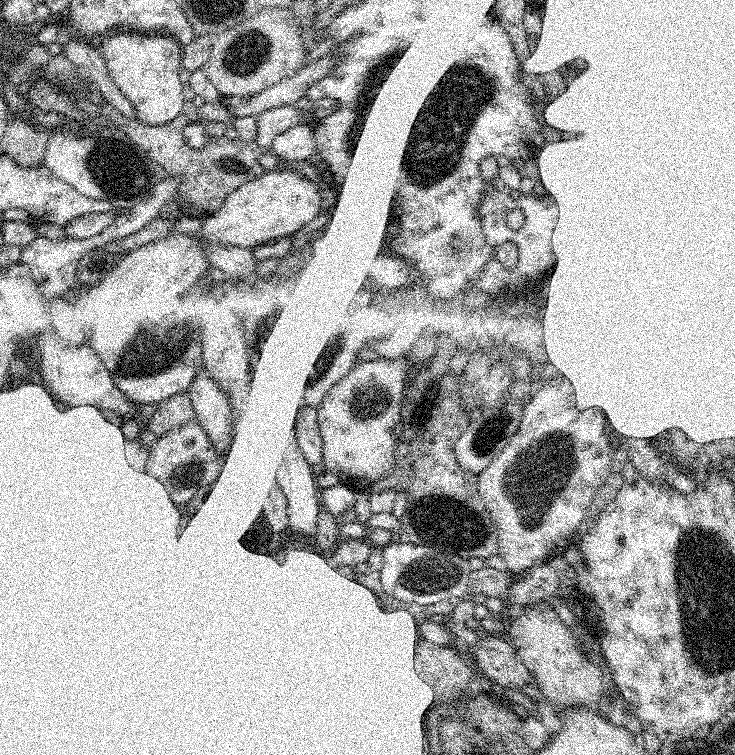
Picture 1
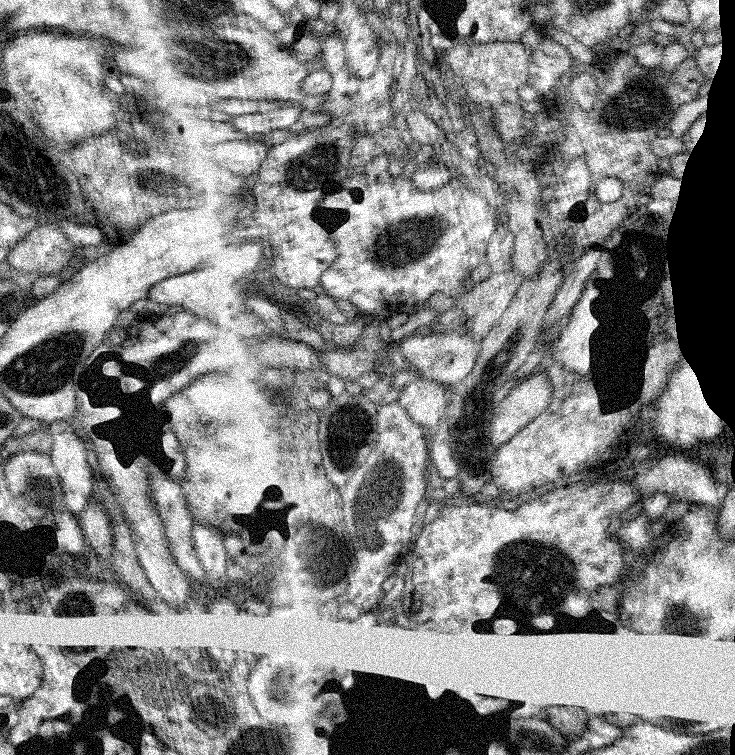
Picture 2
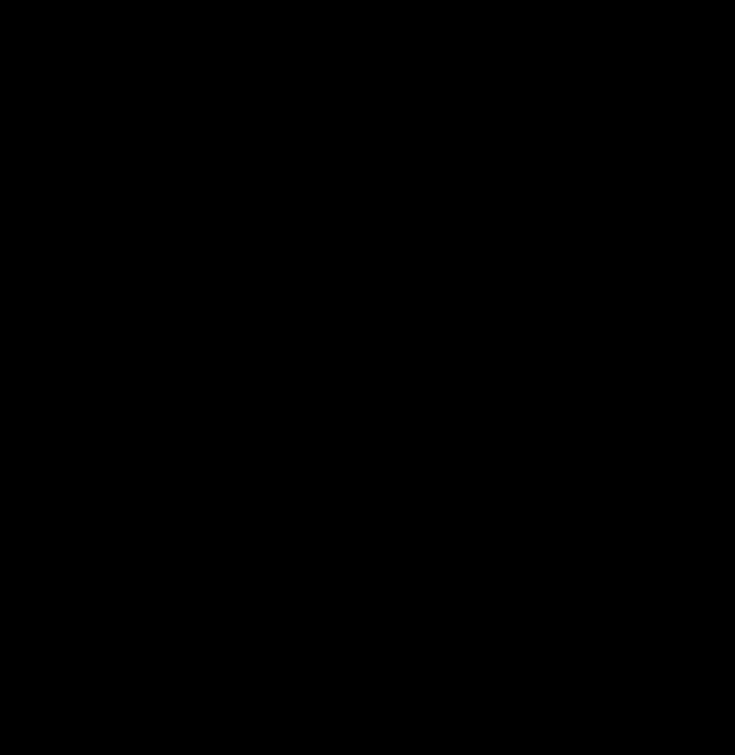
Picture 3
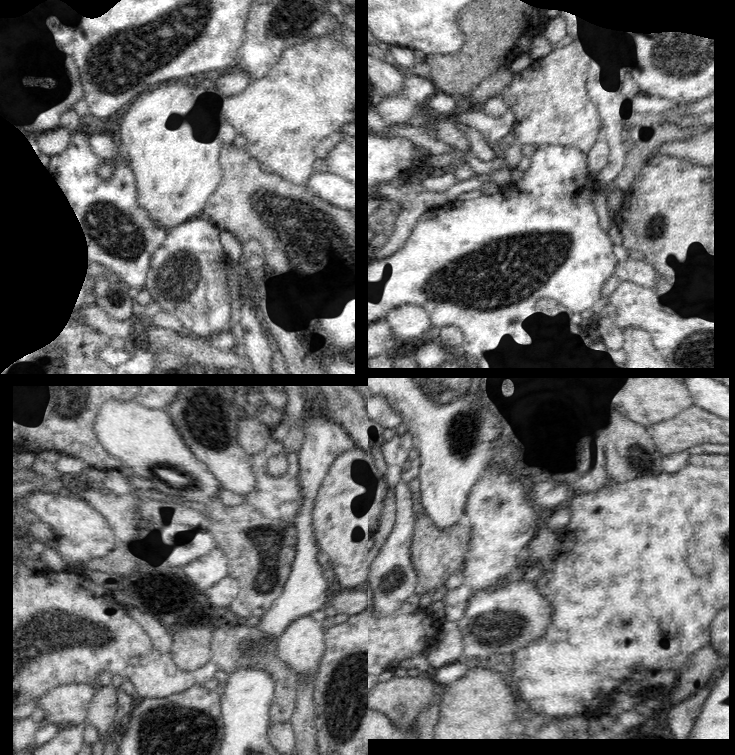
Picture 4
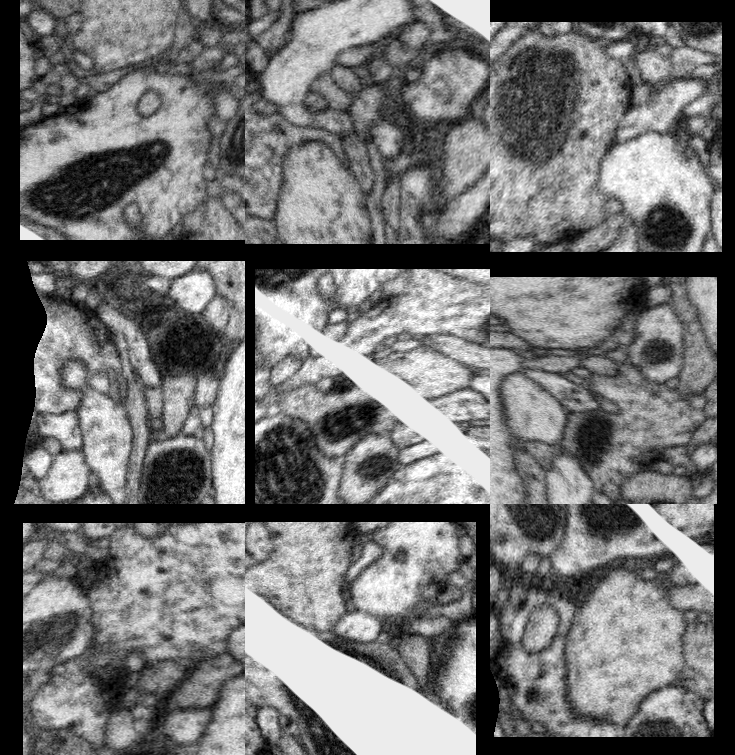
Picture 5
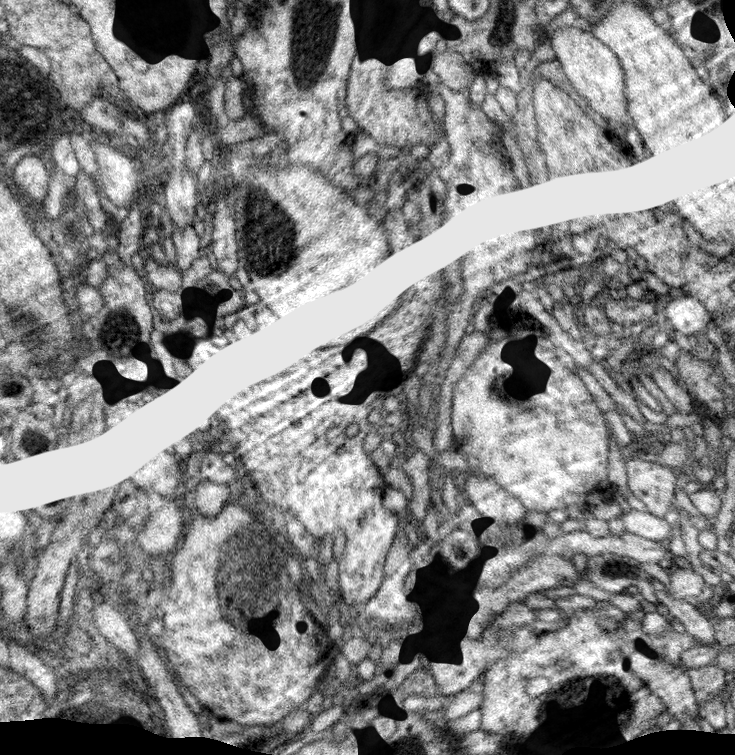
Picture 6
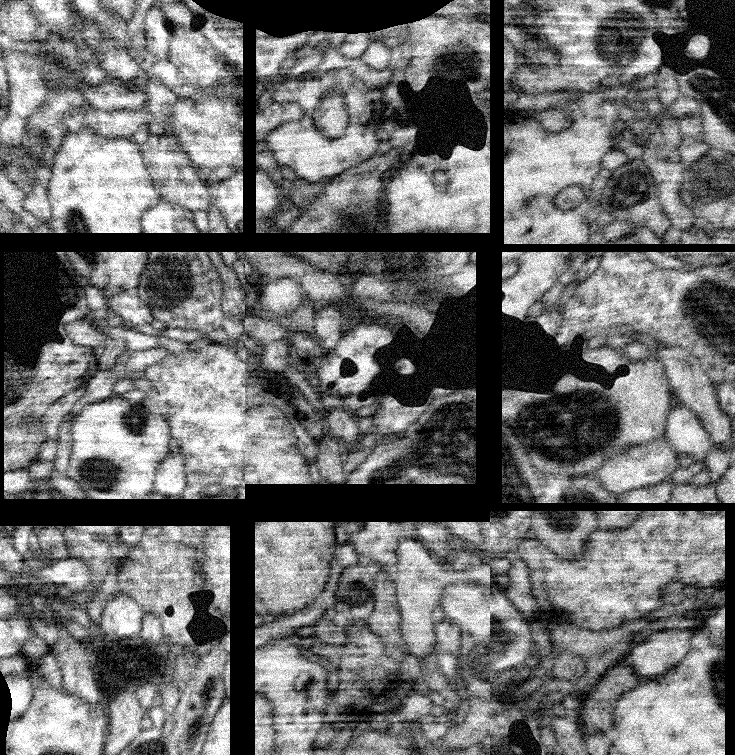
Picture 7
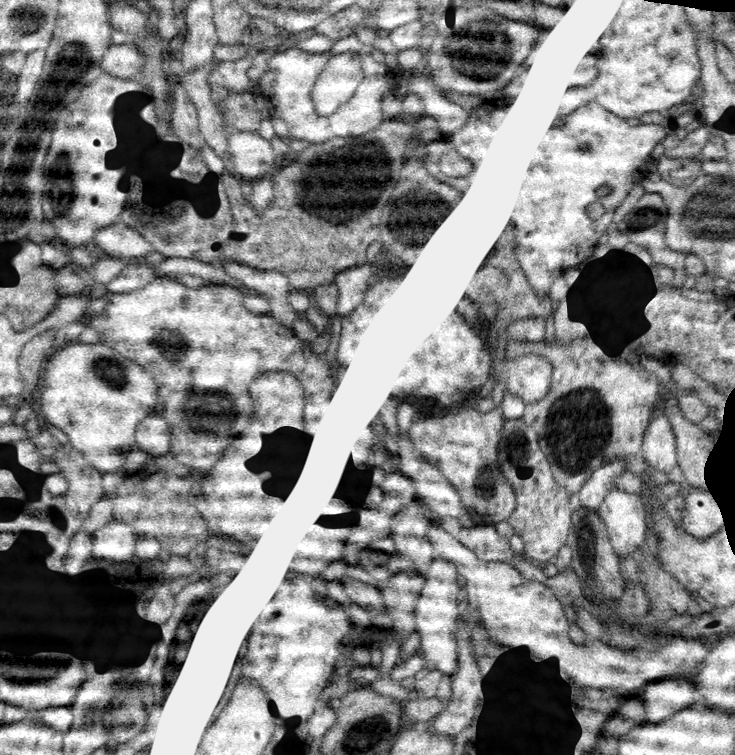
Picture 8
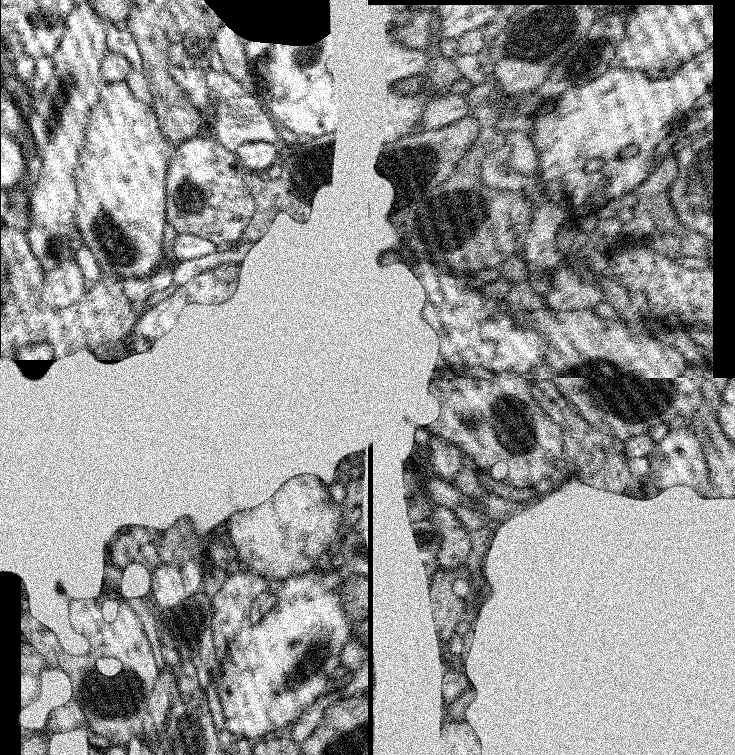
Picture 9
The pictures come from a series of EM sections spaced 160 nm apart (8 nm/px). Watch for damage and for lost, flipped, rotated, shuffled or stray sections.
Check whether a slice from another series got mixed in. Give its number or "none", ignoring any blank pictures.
6

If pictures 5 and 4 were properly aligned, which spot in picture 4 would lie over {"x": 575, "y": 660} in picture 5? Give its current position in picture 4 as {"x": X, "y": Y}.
{"x": 125, "y": 186}

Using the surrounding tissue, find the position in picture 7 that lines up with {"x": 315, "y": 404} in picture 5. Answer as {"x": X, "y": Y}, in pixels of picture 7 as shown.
{"x": 524, "y": 404}

